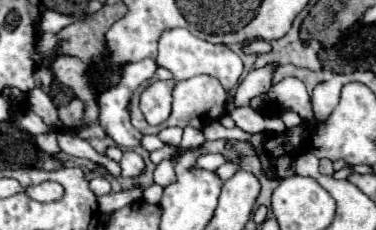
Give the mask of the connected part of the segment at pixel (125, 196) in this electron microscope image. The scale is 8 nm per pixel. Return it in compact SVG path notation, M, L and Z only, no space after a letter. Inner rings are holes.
M128 188L128 190L122 190L118 194L110 192L106 196L100 196L98 198L98 206L100 206L100 212L104 212L104 214L106 212L116 212L116 210L124 208L126 204L134 202L136 198L140 198L140 192L136 188Z

